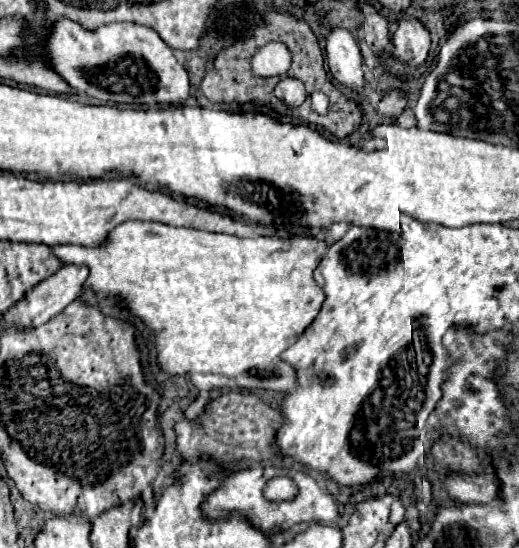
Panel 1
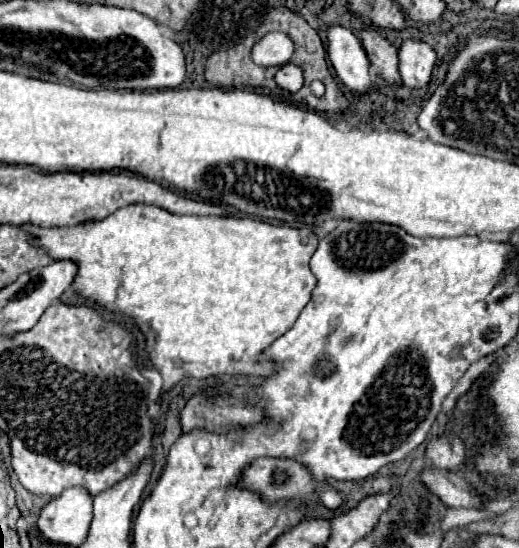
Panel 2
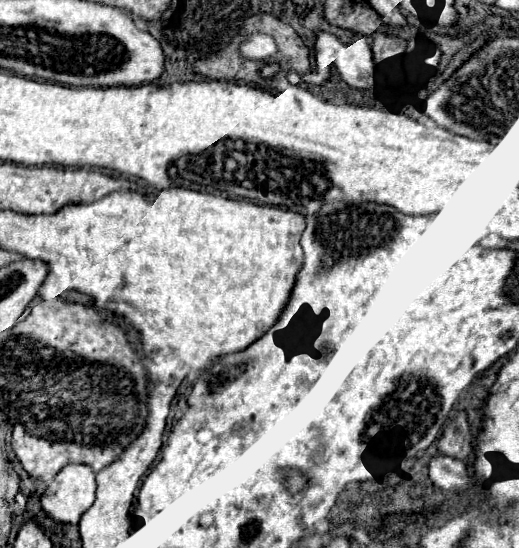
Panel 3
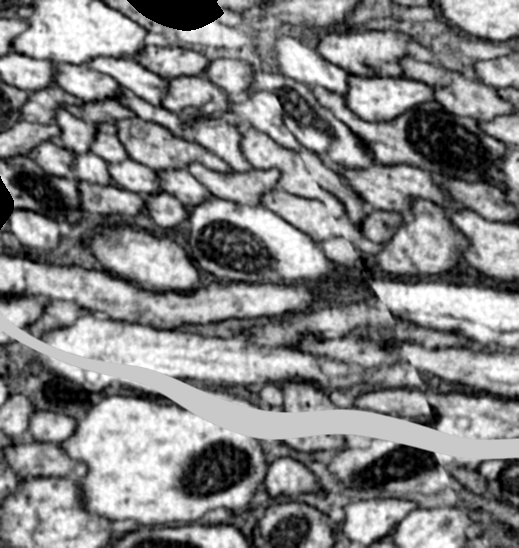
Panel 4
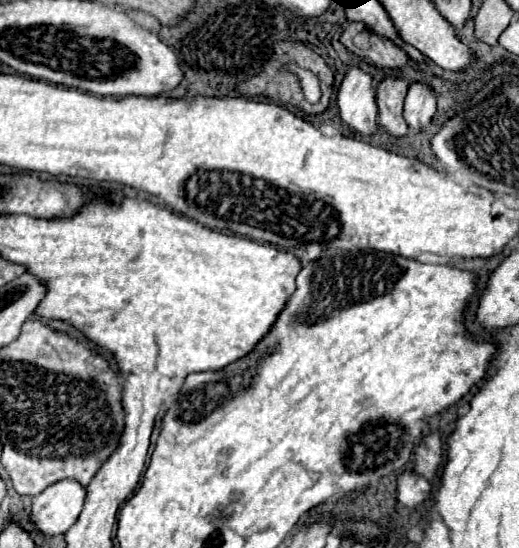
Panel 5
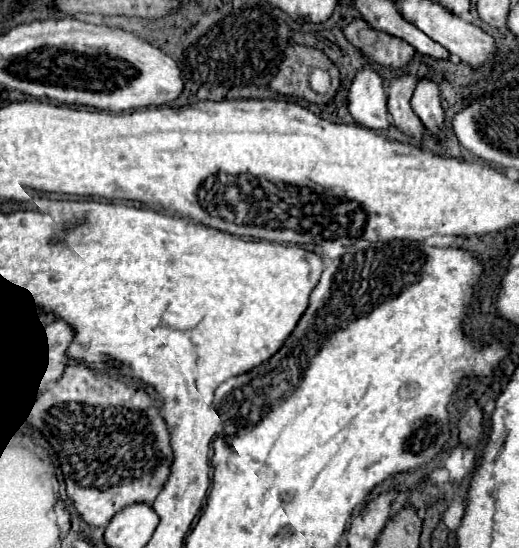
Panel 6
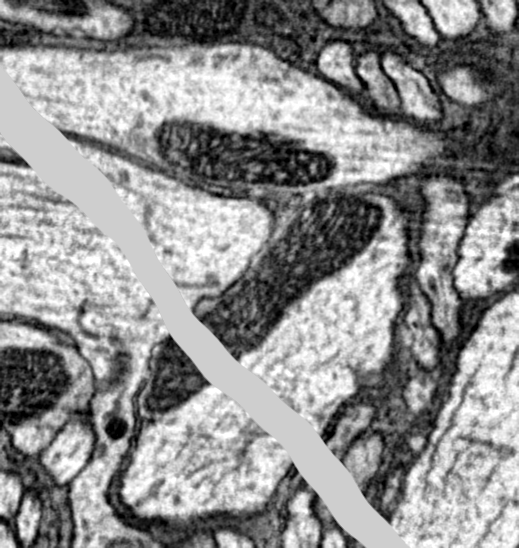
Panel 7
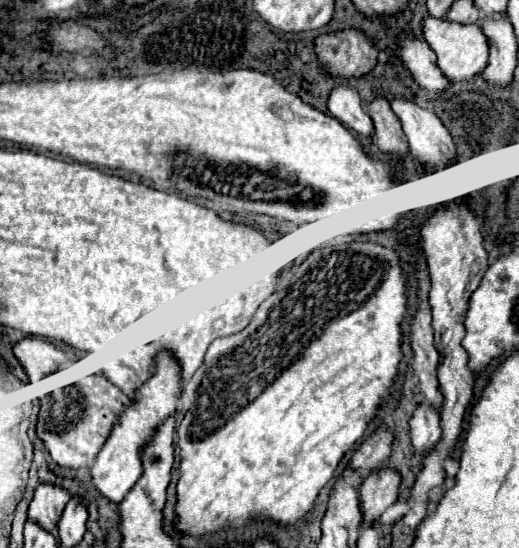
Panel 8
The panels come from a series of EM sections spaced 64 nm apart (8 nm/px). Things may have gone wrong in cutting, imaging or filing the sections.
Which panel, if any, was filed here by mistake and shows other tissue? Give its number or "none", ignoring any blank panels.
4

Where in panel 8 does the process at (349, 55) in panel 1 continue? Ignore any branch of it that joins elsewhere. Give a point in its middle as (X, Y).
(344, 103)

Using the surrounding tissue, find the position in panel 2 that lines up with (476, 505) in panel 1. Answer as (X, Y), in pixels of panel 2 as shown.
(477, 517)

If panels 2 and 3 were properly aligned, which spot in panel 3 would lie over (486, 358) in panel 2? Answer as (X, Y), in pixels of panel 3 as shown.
(500, 357)

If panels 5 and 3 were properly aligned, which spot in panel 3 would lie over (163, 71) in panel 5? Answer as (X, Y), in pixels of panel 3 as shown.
(140, 59)

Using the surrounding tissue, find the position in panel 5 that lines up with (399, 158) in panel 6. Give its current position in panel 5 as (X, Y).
(382, 170)

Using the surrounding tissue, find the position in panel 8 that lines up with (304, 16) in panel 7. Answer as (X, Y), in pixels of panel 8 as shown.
(316, 50)

